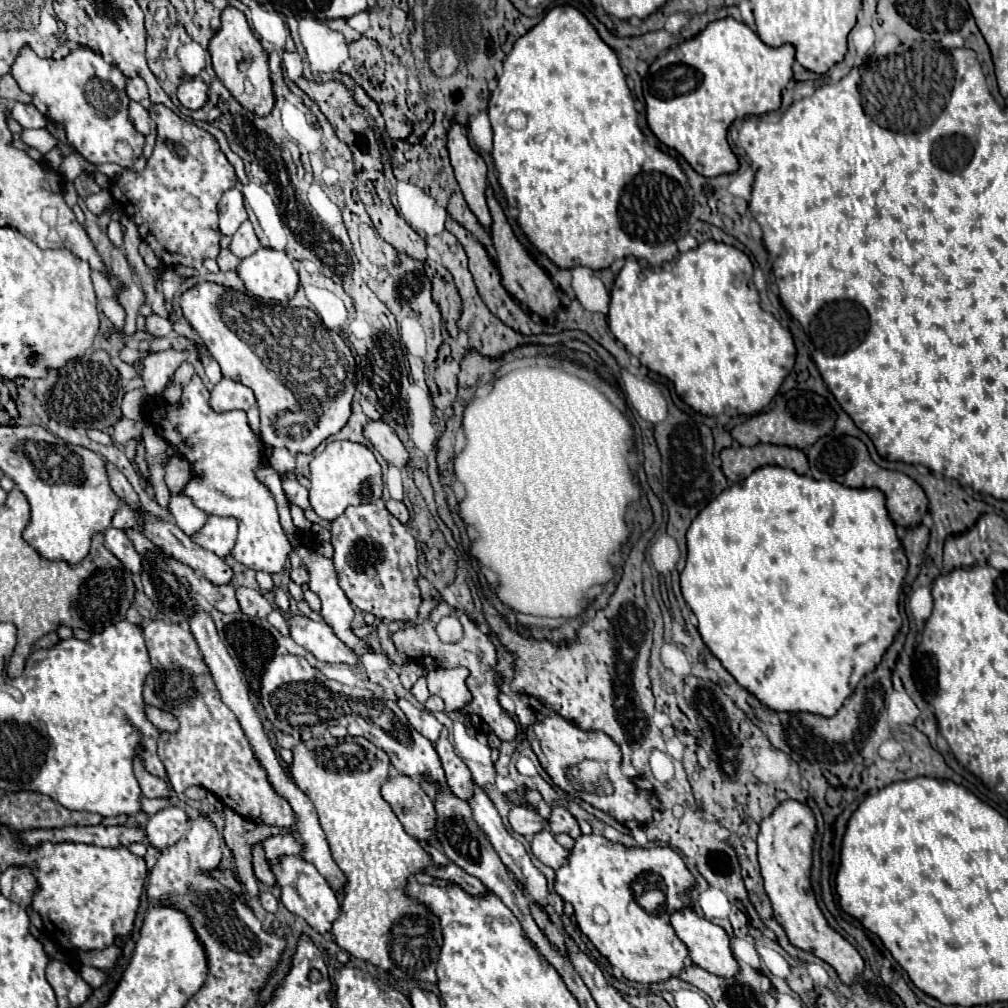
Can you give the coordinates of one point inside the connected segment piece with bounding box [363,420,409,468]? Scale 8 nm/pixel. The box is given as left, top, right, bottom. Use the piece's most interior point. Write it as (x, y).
(384, 439)

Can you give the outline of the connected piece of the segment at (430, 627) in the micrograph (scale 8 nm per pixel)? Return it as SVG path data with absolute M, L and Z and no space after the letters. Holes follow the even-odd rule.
M439 602L431 614L425 618L423 624L415 624L415 626L405 626L397 632L391 634L391 640L397 648L397 652L405 654L409 660L415 660L419 664L423 664L425 670L435 670L435 668L457 668L457 666L463 666L469 670L469 678L467 678L467 688L471 692L471 702L461 708L461 714L467 716L471 720L471 724L483 732L483 734L495 734L499 736L499 740L513 740L515 734L517 734L517 726L513 722L511 716L507 716L507 712L499 706L499 700L497 700L497 694L499 694L499 686L497 686L497 680L495 680L495 646L493 642L475 626L475 622L471 622L467 618L467 614L463 610L453 610L447 602ZM445 616L455 616L459 618L461 626L463 626L463 638L459 642L451 642L451 644L445 644L439 640L437 632L435 632L435 626L439 624L441 618Z

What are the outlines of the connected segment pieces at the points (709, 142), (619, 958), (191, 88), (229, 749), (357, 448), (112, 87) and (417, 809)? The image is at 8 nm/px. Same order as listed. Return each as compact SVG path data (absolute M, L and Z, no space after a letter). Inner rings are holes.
M733 18L709 22L705 32L701 32L697 38L671 48L649 66L651 74L647 74L643 80L643 86L651 86L651 96L647 94L647 124L657 140L667 148L677 150L677 154L683 156L697 174L721 176L737 172L739 162L727 144L727 128L735 118L759 116L781 106L781 90L793 76L793 60L795 50L791 44L769 48L743 22Z
M579 836L569 862L557 870L555 892L571 902L581 932L631 982L651 984L677 976L687 964L685 944L675 936L669 922L673 910L683 908L679 894L693 884L685 862L667 846L627 848L603 836ZM651 888L661 890L665 900L657 906L639 904L639 896Z
M193 78L193 80L185 80L179 88L177 88L177 98L179 102L189 108L189 110L199 110L205 102L207 102L207 86L203 80Z
M159 620L147 622L143 634L153 666L143 684L143 700L149 706L171 710L179 720L177 734L161 734L157 742L159 758L165 764L175 792L181 794L189 786L201 786L213 792L223 806L255 824L293 828L297 824L297 814L271 786L237 716L222 702L193 634L179 624Z
M329 442L325 450L313 458L309 476L309 502L315 514L323 520L335 520L351 504L369 504L381 498L381 466L373 452L355 442Z
M21 48L13 70L19 88L33 98L33 106L53 122L63 124L67 142L93 164L119 164L131 168L143 152L145 138L133 130L127 120L129 98L125 94L125 76L117 66L107 64L101 54L77 48L61 60L39 58L31 48Z
M391 774L387 782L381 786L381 796L391 806L395 816L401 820L407 834L435 844L433 802L415 778L409 778L405 774Z

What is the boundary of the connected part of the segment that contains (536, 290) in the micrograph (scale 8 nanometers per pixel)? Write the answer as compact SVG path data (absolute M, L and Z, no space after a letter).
M491 188L487 190L487 204L489 204L489 210L491 210L491 218L493 218L493 226L491 226L491 238L493 238L493 246L497 250L497 266L499 266L499 272L501 272L501 278L503 278L503 286L505 290L515 298L519 300L529 312L537 314L539 318L553 318L557 316L557 310L559 310L559 294L557 294L557 288L553 286L553 282L549 280L549 276L529 258L527 250L521 246L521 242L515 238L511 226L507 224L505 220L505 214L501 210L501 206L497 204L497 200L493 198L493 192Z

